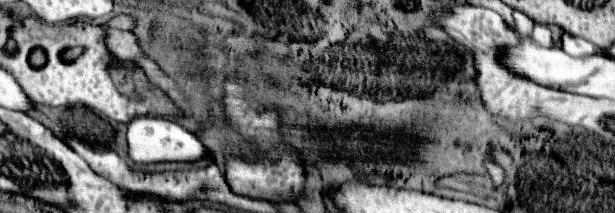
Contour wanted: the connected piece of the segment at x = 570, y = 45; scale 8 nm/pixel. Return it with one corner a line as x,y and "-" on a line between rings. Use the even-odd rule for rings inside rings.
565,34
561,38
561,48
571,54
571,56
589,56
589,54
595,54
599,52
599,48
595,48
595,44
583,40
583,38
575,38
571,34

